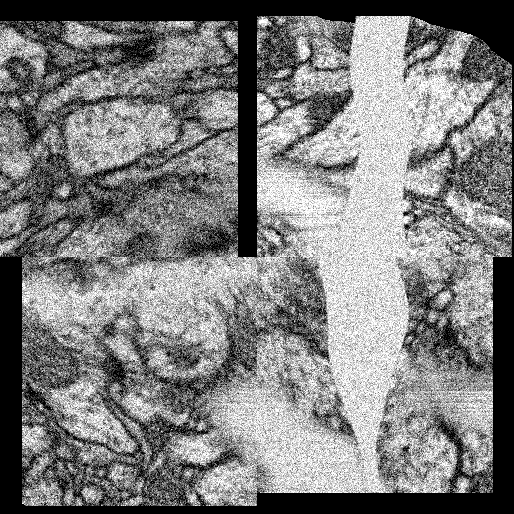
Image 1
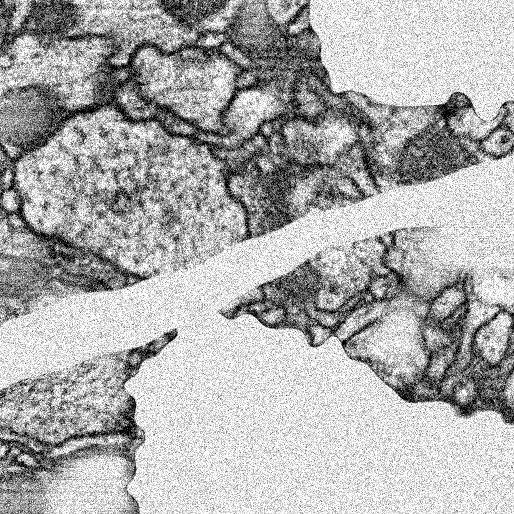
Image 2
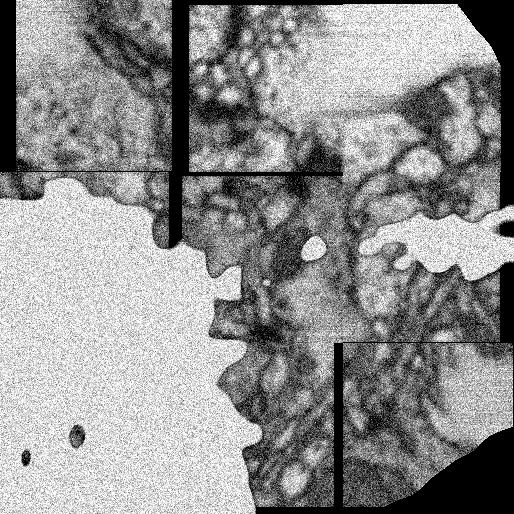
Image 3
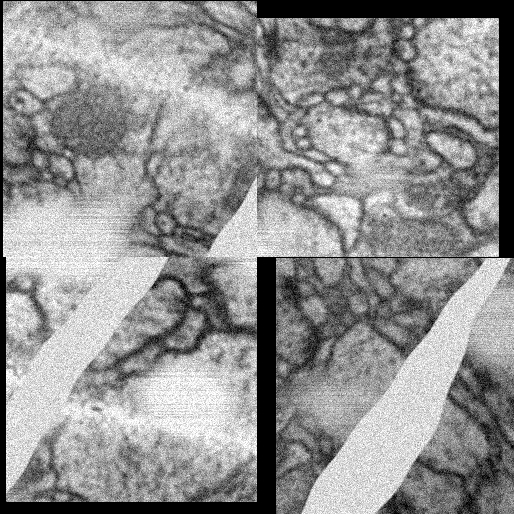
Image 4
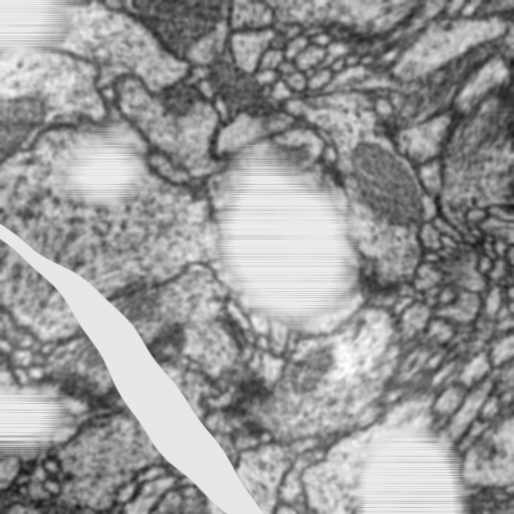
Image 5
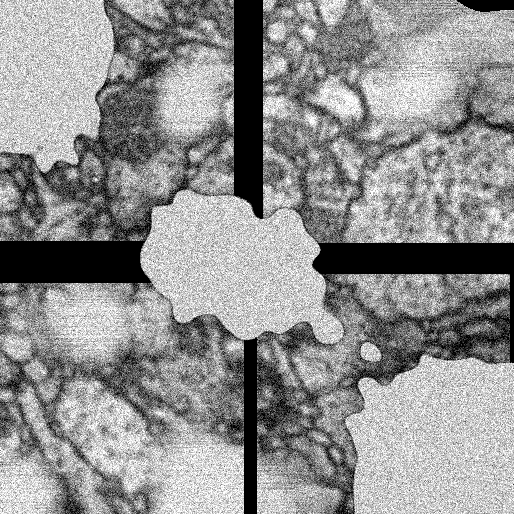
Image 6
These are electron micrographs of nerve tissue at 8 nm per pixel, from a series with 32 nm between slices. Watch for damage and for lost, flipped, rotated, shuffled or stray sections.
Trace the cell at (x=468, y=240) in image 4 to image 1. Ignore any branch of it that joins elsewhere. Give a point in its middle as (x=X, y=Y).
(x=492, y=169)

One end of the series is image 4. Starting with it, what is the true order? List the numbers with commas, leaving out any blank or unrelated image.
4, 2, 1, 6, 5, 3

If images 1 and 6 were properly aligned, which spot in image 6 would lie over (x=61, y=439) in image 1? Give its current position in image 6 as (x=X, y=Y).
(x=179, y=30)

